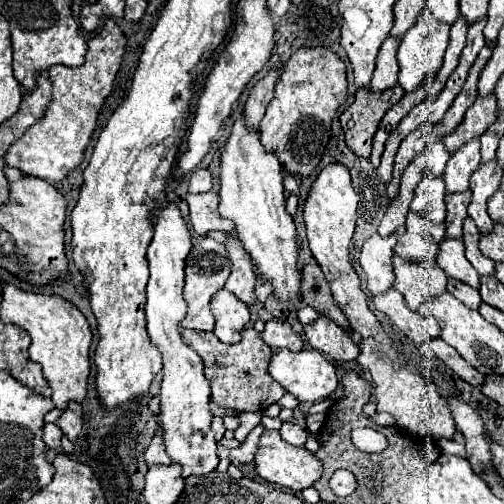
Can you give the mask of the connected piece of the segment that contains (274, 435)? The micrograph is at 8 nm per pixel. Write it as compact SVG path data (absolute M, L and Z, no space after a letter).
M265 431L259 439L259 451L255 455L255 471L259 477L263 477L269 483L277 483L287 489L301 491L305 487L311 487L313 481L321 477L321 461L317 461L317 457L305 447L295 447L283 441L279 431Z

